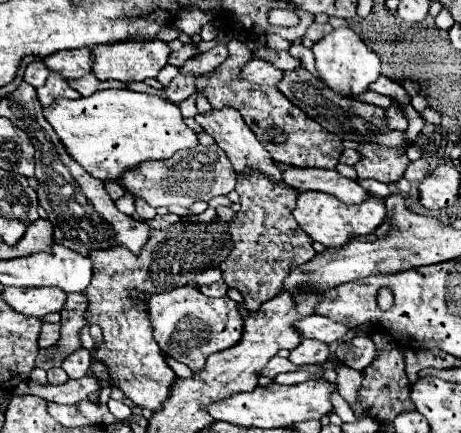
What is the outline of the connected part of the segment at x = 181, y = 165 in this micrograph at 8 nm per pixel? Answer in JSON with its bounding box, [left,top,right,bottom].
[119,146,237,208]

